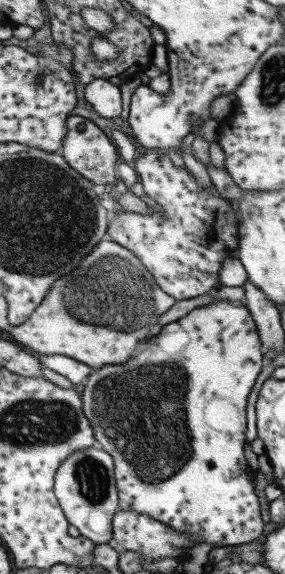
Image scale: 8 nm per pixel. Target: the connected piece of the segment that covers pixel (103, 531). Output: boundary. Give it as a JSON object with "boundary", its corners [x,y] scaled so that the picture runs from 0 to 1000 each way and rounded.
{"boundary":[[[347,775],[298,780],[288,786],[260,786],[200,822],[193,855],[246,915],[274,922],[284,936],[323,941],[333,949],[379,948],[404,937],[400,901],[421,890],[425,880],[411,848],[407,808],[400,796],[382,787]]]}

